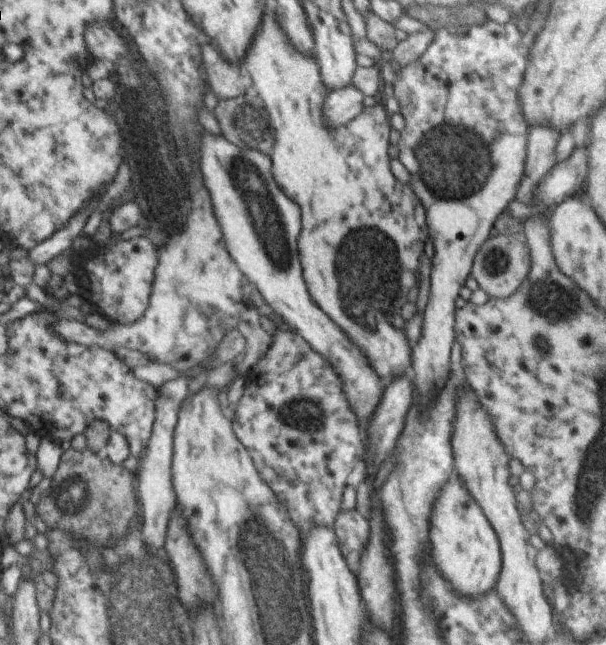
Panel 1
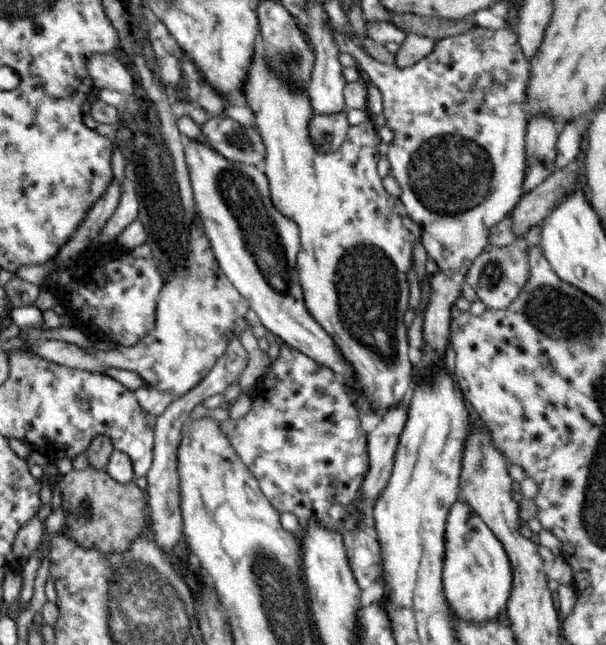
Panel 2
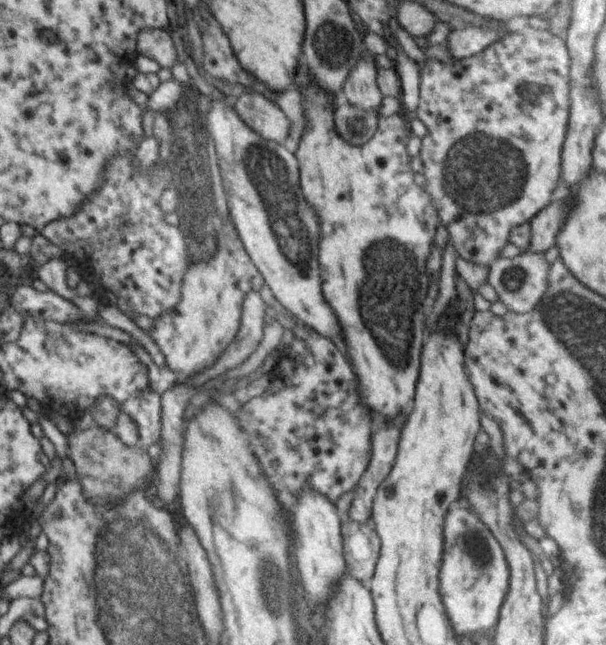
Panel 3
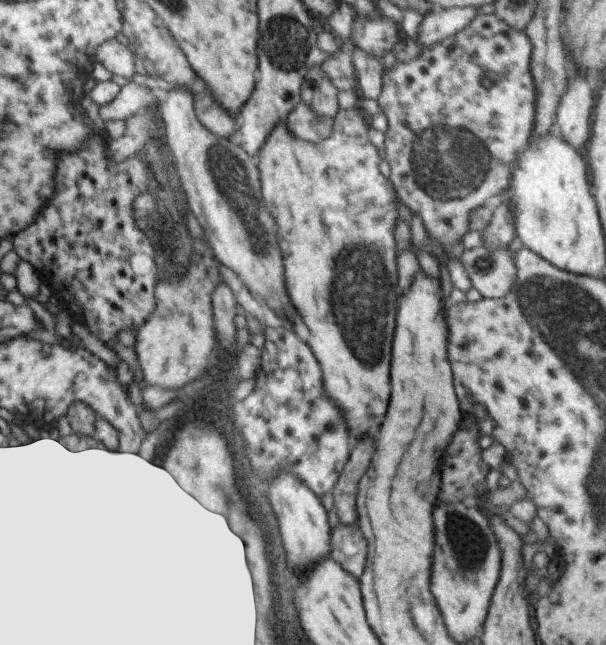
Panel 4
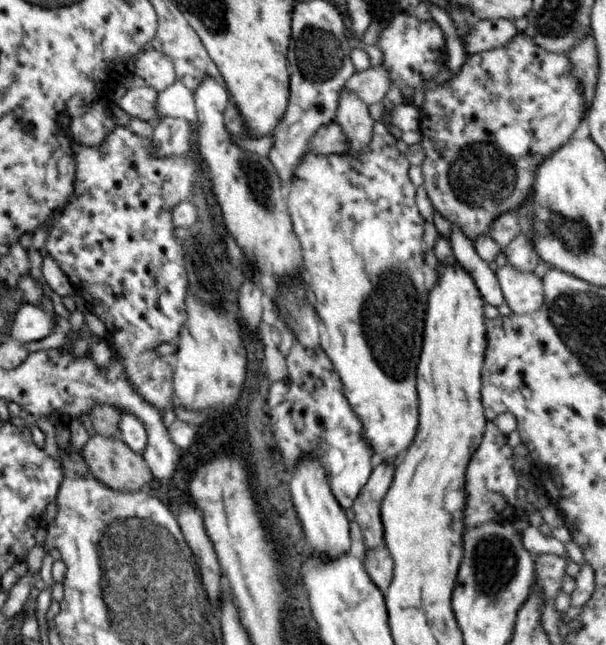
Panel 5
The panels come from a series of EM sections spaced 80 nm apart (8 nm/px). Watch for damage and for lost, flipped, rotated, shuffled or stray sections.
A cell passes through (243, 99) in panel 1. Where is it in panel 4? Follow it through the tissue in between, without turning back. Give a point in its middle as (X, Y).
(209, 111)

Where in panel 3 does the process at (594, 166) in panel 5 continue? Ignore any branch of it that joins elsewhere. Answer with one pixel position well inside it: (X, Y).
(596, 244)

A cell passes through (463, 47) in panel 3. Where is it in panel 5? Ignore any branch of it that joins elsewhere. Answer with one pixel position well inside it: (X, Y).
(487, 35)

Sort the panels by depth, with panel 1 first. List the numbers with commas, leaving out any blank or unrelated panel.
1, 2, 3, 4, 5

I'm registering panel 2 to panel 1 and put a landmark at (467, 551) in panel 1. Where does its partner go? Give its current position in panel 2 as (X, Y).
(478, 563)

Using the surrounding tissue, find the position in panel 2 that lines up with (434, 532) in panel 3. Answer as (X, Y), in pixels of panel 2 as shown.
(433, 536)

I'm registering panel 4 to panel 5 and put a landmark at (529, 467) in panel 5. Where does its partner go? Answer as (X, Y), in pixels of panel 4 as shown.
(500, 453)

